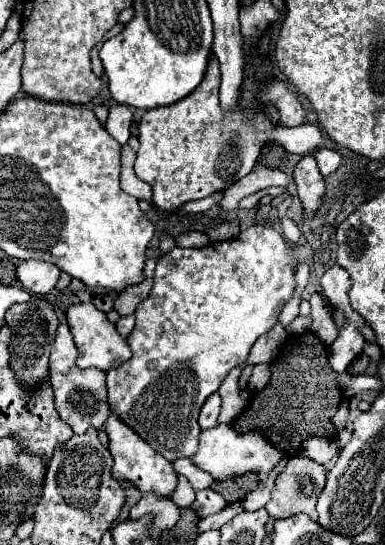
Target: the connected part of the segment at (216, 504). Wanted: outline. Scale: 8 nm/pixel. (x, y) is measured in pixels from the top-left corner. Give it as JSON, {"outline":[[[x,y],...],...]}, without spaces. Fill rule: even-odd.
{"outline":[[[205,488],[205,490],[199,490],[197,492],[197,500],[193,502],[193,510],[199,514],[199,516],[209,516],[209,514],[217,514],[221,512],[223,508],[227,506],[225,498],[217,492],[213,492],[211,488]]]}

